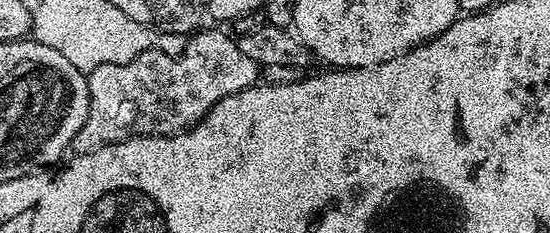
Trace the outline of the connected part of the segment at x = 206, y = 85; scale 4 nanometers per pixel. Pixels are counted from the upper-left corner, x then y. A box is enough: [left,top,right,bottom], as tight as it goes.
[72,29,260,153]

